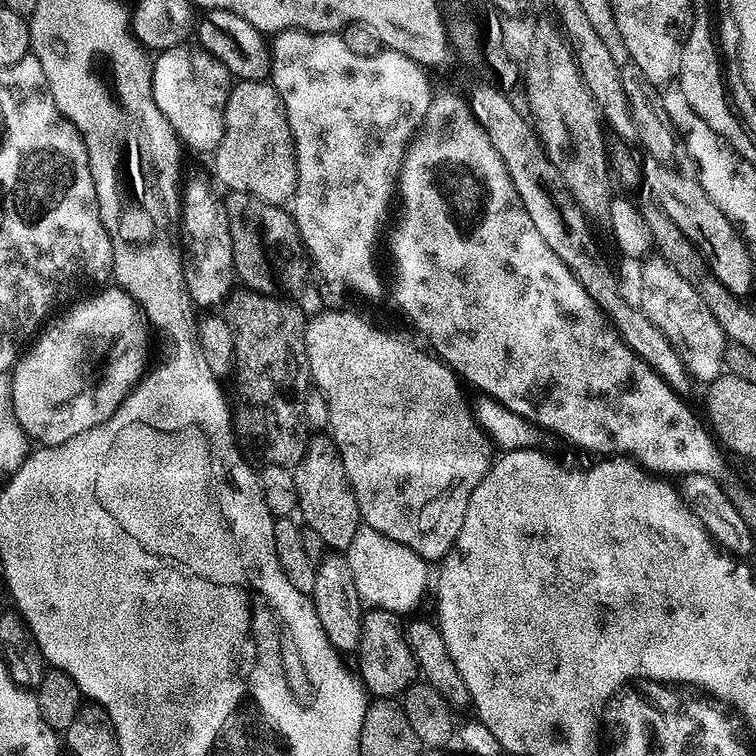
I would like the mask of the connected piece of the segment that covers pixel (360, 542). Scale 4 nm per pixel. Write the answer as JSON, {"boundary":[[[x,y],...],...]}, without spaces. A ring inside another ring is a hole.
{"boundary":[[[361,526],[356,537],[350,542],[346,555],[350,574],[354,574],[354,586],[358,589],[361,605],[369,609],[381,608],[387,612],[403,614],[420,604],[424,591],[429,591],[429,561],[410,550],[410,546],[402,546],[402,542],[394,542],[394,538],[386,538],[386,534],[378,534],[378,530]]]}

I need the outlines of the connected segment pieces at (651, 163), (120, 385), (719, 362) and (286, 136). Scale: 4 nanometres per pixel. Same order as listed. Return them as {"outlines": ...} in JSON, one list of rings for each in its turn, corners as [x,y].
{"outlines":[[[[648,158],[642,164],[642,178],[656,195],[659,211],[666,213],[670,222],[690,238],[690,242],[702,254],[704,261],[708,263],[708,269],[730,290],[730,294],[744,298],[752,288],[752,264],[753,256],[748,253],[748,245],[744,242],[744,237],[740,235],[736,225],[729,222],[726,214],[714,206],[710,194],[700,184],[695,175],[683,176],[672,166],[659,164],[657,160]]],[[[105,286],[99,289],[95,294],[89,295],[87,298],[81,298],[75,301],[71,306],[65,307],[55,318],[49,319],[47,323],[43,325],[39,335],[31,341],[27,351],[17,360],[16,367],[11,369],[10,372],[12,377],[14,414],[18,418],[22,430],[28,436],[29,441],[35,442],[40,446],[61,444],[70,438],[74,438],[74,434],[82,434],[82,430],[90,430],[94,426],[107,422],[114,414],[114,410],[118,410],[118,406],[122,406],[122,402],[131,395],[133,389],[136,388],[146,376],[146,367],[144,368],[144,363],[148,360],[148,332],[150,333],[150,328],[146,323],[146,317],[141,311],[139,304],[136,303],[134,298],[130,298],[130,294],[126,294],[118,286]]],[[[652,254],[639,265],[640,268],[640,301],[638,307],[658,330],[670,342],[670,346],[684,363],[693,381],[711,382],[725,371],[724,345],[726,337],[722,326],[710,314],[706,302],[698,298],[698,290],[670,266],[668,260],[663,260],[659,254]]],[[[242,80],[233,83],[226,110],[224,111],[224,133],[222,142],[214,153],[216,159],[216,176],[225,184],[228,192],[241,192],[253,195],[264,202],[287,205],[291,201],[298,182],[298,166],[294,138],[282,98],[276,93],[276,87],[263,80]]]]}

